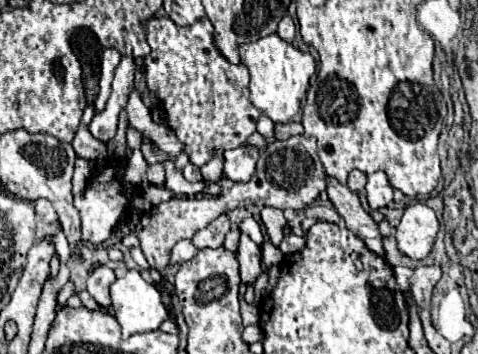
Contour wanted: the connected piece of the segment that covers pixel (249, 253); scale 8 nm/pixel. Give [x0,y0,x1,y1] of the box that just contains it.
[238,234,262,284]

